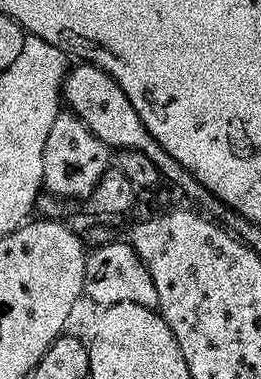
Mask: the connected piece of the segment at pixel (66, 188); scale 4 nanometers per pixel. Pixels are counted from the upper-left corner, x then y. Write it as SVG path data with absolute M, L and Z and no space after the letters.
M73 113L59 114L52 133L48 133L48 145L44 153L44 187L49 194L64 201L69 199L89 200L98 182L111 170L112 151L92 129Z

